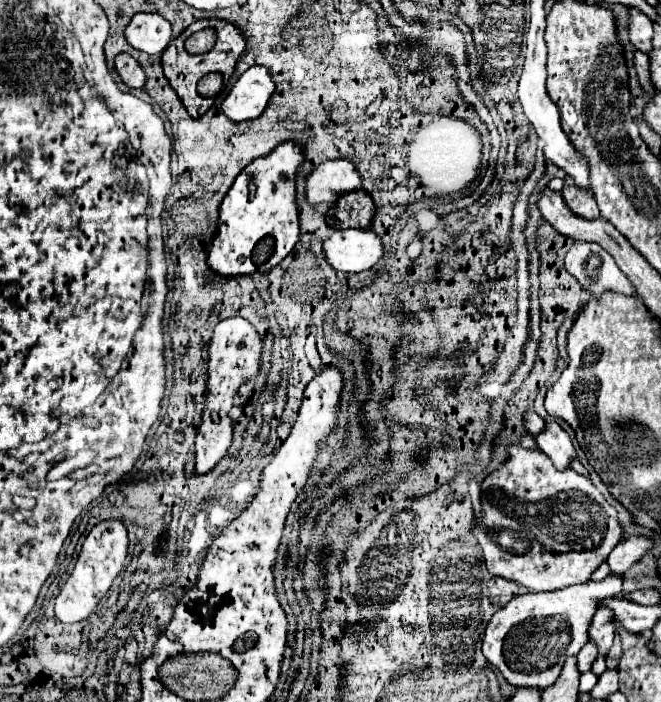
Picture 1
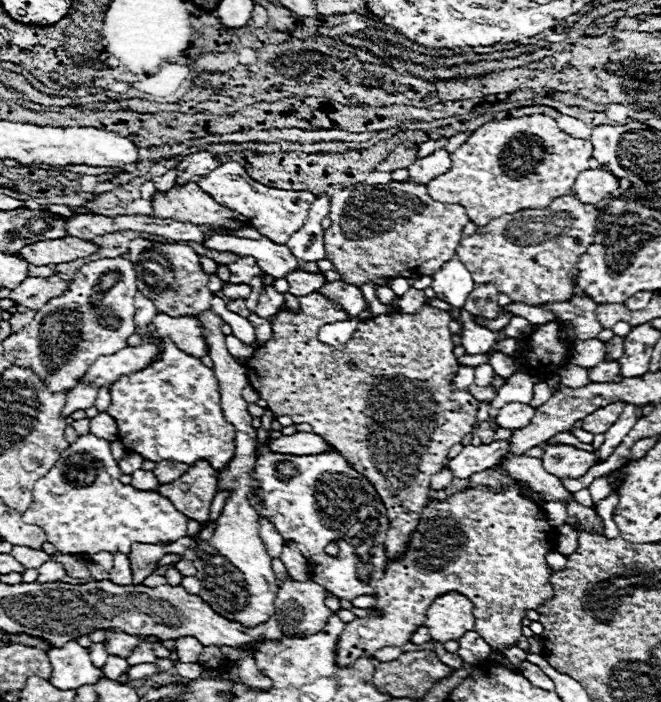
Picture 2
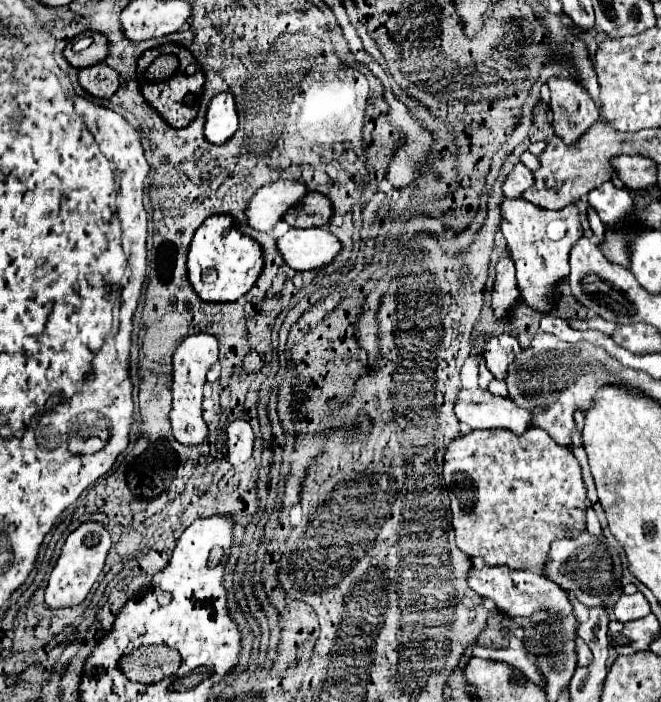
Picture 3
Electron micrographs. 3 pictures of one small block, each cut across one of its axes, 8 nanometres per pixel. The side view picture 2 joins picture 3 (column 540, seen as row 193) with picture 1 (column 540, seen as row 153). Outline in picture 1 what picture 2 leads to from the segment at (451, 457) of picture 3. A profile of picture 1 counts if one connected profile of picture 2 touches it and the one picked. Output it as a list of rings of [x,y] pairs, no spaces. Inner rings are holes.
[[[512,446],[510,448],[510,458],[506,460],[506,464],[492,472],[488,478],[484,478],[482,482],[482,520],[474,520],[474,534],[478,536],[478,542],[484,550],[484,562],[486,562],[486,568],[490,574],[494,576],[502,576],[506,580],[514,580],[514,582],[520,582],[522,586],[526,586],[530,592],[546,592],[546,590],[558,590],[558,588],[566,588],[566,586],[572,586],[572,584],[584,584],[590,580],[592,572],[602,564],[606,562],[606,558],[610,556],[610,552],[614,550],[616,544],[620,544],[624,540],[624,530],[618,522],[618,512],[604,500],[604,496],[598,492],[598,488],[586,478],[586,476],[580,476],[576,474],[574,470],[570,472],[558,472],[552,464],[552,460],[540,452],[540,450],[526,450],[522,446]]]

